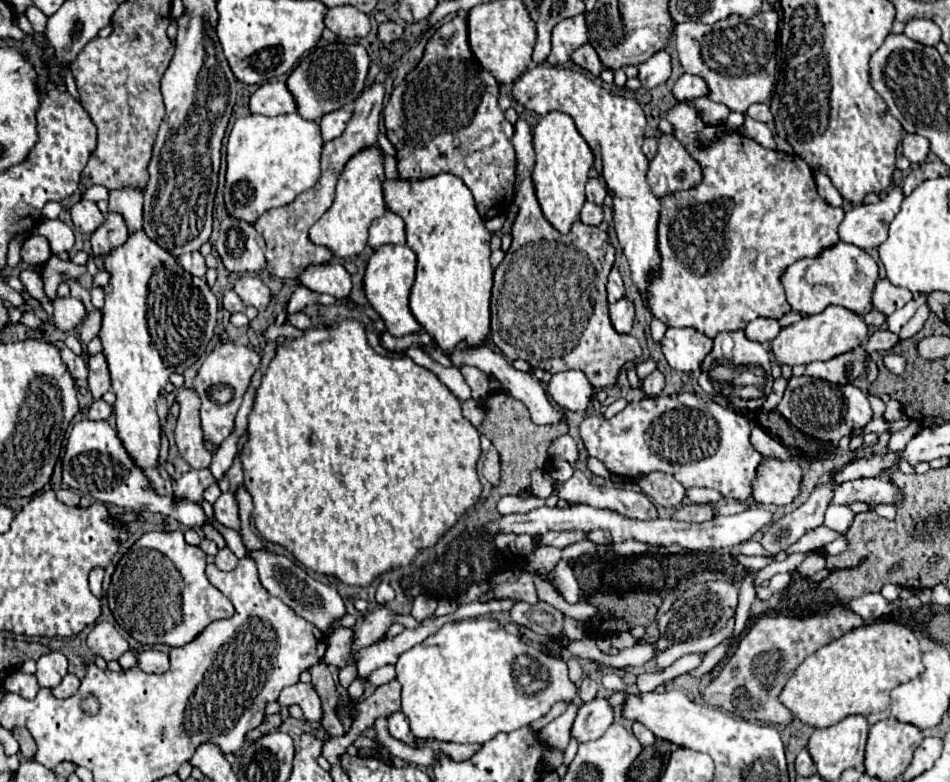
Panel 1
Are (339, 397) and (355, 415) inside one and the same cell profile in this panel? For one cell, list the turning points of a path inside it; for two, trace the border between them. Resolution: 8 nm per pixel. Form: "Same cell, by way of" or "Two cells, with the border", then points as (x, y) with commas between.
Same cell, by way of (345, 406)

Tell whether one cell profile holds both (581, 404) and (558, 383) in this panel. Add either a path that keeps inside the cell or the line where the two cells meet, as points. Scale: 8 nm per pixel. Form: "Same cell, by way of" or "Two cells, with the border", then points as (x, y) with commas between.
Same cell, by way of (576, 387)

